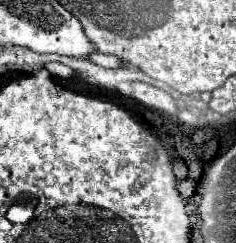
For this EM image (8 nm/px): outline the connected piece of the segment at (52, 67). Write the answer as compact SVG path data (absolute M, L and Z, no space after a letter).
M47 62L47 64L43 64L43 68L45 68L51 76L55 76L55 78L69 78L69 76L75 74L69 66L59 64L59 62Z

